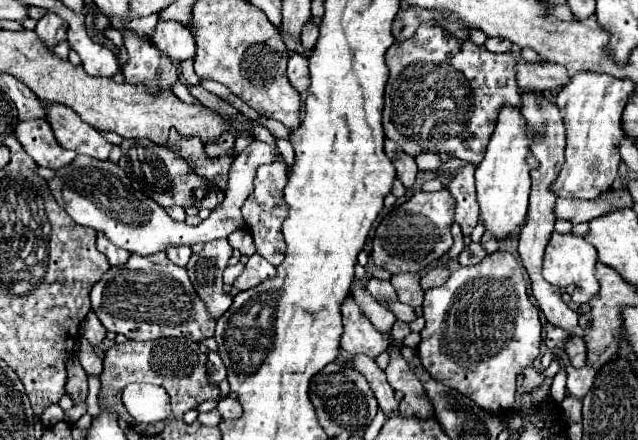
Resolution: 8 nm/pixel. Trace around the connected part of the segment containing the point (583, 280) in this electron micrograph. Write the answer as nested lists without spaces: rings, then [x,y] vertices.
[[[552,232],[552,238],[546,246],[546,254],[544,254],[544,268],[542,268],[542,276],[558,286],[558,288],[580,288],[588,298],[592,298],[594,294],[598,294],[598,280],[594,276],[594,266],[598,262],[598,254],[594,250],[594,246],[590,246],[582,236],[576,234],[558,234]]]

